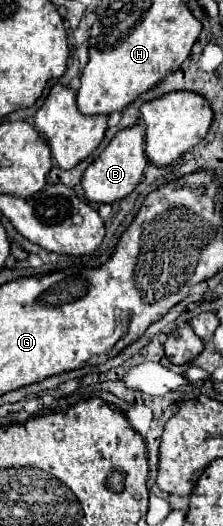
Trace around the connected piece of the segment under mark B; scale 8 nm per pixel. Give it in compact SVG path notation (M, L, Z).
M139 121L133 127L121 129L111 143L103 149L103 153L85 169L83 173L83 189L85 197L91 203L113 203L127 197L143 177L143 169L147 167L145 155L145 125Z

